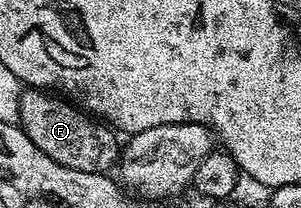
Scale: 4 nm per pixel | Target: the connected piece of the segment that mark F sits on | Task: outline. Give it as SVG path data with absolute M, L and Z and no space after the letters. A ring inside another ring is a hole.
M28 89L21 94L18 126L28 140L42 149L46 157L56 159L58 165L85 171L88 176L111 172L118 159L113 128L97 121L87 110L71 107L66 100L48 94L52 93L44 89Z

